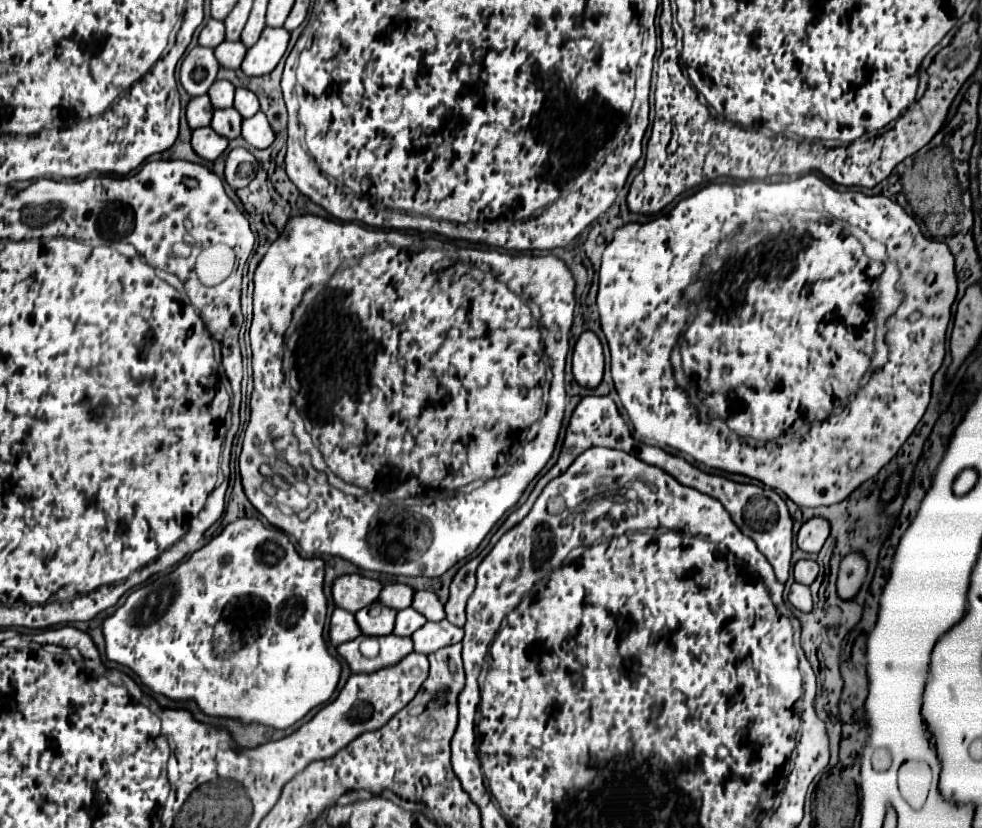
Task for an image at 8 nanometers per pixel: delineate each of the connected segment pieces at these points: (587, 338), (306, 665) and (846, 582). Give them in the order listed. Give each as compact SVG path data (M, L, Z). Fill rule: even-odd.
M585 331L573 351L573 375L581 387L595 389L603 379L603 347L593 331Z
M243 517L237 519L233 523L229 523L221 535L217 535L215 539L211 539L205 547L201 547L199 551L195 551L191 557L187 557L175 571L171 571L165 577L153 579L149 583L145 583L145 587L135 589L125 605L121 605L111 617L107 617L103 621L103 637L105 637L105 657L109 661L115 661L119 665L129 667L133 673L139 675L141 683L145 687L151 689L151 693L155 695L165 695L171 701L195 701L199 711L203 711L209 717L223 717L223 719L237 719L245 725L249 723L259 723L265 727L273 727L277 731L289 729L293 727L297 721L301 721L313 707L319 707L323 703L327 703L339 683L341 677L341 663L329 655L325 639L323 639L323 627L325 627L325 617L327 617L327 597L323 593L323 581L325 581L325 563L319 557L311 557L311 559L303 559L295 545L289 541L289 537L279 531L279 529L267 529L259 519L255 517ZM219 621L227 621L231 631L241 635L241 639L235 641L235 649L231 645L231 651L225 655L217 655L215 653L215 645L213 645L213 629Z
M849 553L841 559L839 577L837 577L837 595L843 601L851 601L867 575L867 559L861 553Z

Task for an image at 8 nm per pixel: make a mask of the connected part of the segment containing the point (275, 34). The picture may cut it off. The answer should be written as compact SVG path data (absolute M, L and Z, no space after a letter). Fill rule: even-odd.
M267 27L261 35L261 39L247 51L241 69L251 75L251 77L259 77L259 75L267 75L271 73L277 63L281 61L281 57L287 51L287 43L289 43L289 31L285 29L273 29Z

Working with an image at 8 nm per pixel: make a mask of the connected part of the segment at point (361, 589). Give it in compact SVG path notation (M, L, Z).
M343 575L333 583L335 605L351 613L363 609L365 605L377 601L383 585L375 579L363 575Z

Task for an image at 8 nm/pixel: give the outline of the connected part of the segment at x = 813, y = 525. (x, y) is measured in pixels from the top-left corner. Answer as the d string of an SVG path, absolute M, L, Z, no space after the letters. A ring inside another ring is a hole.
M811 517L799 529L797 545L799 545L799 549L803 549L807 553L819 553L823 543L827 541L829 533L831 533L831 525L825 517Z

